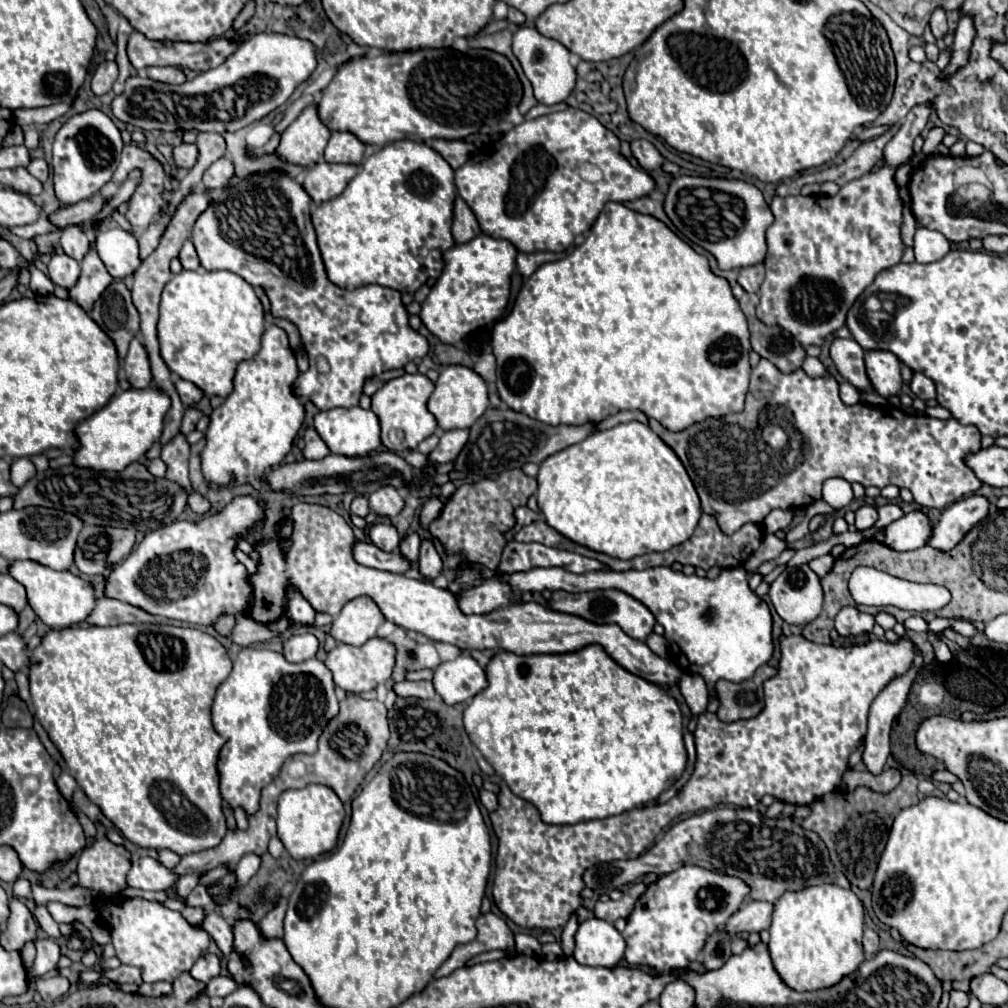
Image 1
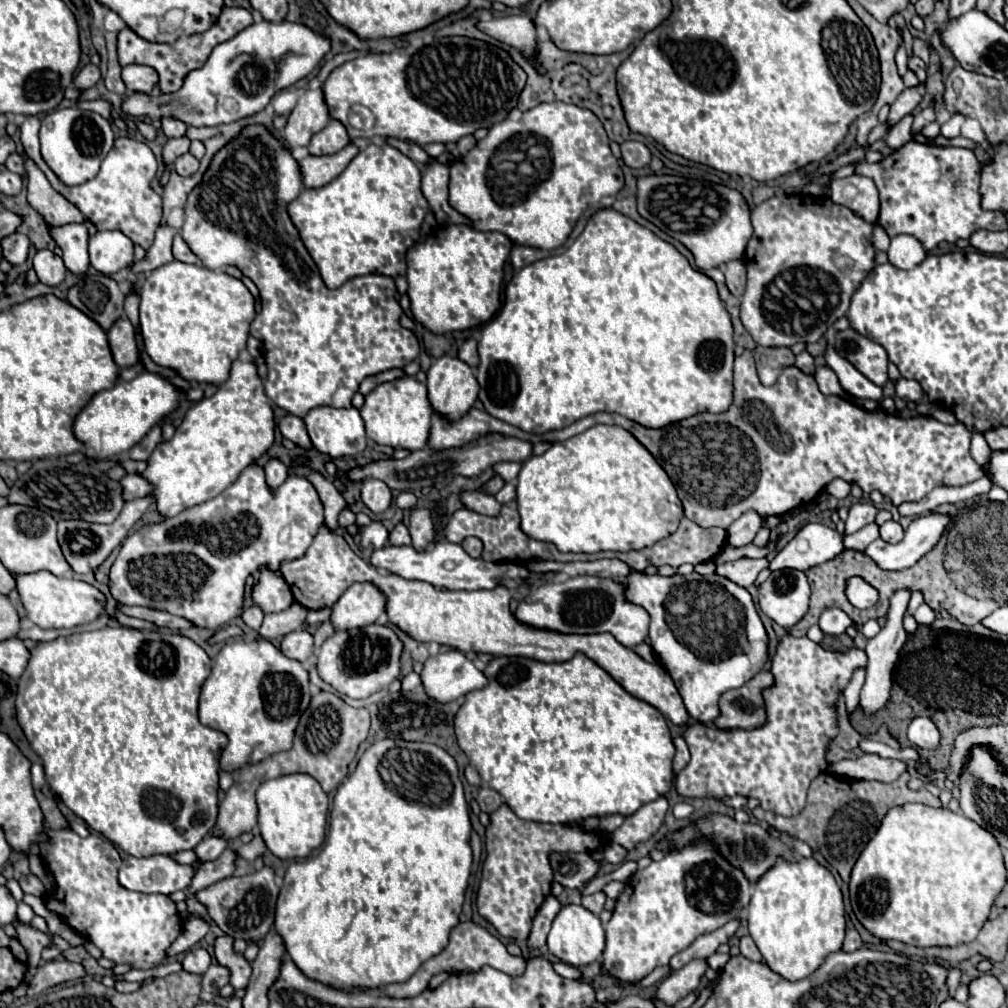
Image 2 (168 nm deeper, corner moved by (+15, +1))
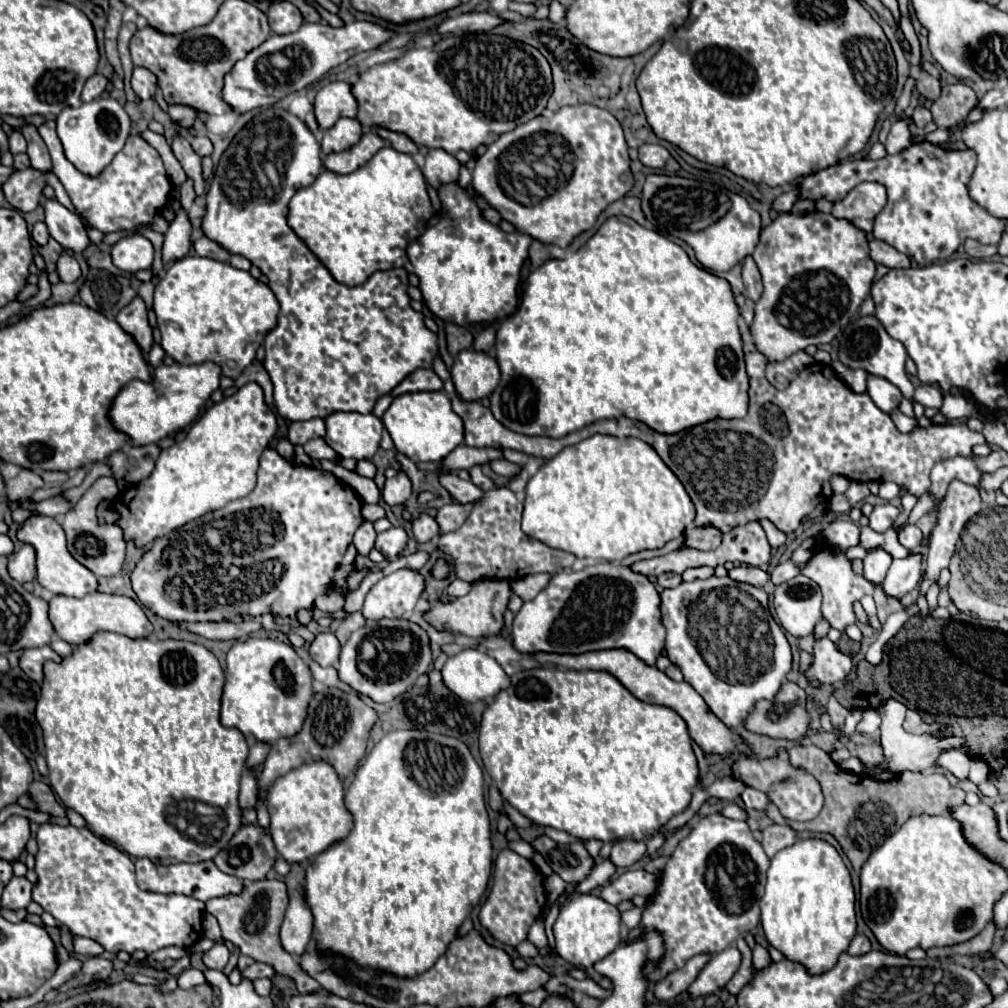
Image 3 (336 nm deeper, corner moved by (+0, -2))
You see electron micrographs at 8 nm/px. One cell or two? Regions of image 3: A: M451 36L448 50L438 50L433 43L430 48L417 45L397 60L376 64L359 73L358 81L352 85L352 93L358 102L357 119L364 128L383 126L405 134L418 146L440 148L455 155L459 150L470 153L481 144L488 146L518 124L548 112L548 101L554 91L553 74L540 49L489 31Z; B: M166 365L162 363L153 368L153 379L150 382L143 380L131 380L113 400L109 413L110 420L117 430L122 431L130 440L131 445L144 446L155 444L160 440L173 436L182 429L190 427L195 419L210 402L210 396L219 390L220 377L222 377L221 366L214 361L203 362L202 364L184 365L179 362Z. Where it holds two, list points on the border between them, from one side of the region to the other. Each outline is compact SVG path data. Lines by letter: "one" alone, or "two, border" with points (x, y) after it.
A: one
B: one

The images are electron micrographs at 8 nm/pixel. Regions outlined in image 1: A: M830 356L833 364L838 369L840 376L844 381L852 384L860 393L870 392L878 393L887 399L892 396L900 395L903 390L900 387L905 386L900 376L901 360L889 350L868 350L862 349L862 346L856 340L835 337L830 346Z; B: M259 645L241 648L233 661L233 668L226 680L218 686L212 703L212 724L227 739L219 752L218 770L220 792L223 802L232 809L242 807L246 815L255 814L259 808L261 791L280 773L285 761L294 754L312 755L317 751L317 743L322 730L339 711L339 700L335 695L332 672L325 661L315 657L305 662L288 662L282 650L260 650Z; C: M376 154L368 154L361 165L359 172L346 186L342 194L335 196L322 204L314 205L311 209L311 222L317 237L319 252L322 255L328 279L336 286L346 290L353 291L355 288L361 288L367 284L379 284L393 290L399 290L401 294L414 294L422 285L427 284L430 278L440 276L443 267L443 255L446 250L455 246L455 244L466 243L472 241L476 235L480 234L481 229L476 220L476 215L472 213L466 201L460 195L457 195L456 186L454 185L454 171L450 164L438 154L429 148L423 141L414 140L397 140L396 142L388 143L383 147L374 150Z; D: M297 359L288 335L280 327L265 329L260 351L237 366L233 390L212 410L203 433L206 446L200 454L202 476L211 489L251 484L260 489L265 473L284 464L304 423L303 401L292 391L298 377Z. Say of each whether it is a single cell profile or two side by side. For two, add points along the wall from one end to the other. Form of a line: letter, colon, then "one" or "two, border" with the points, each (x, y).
A: two, border (865, 351), (863, 353), (865, 372), (874, 391)
B: one
C: two, border (456, 194), (452, 202), (452, 221), (450, 227), (455, 243)
D: one

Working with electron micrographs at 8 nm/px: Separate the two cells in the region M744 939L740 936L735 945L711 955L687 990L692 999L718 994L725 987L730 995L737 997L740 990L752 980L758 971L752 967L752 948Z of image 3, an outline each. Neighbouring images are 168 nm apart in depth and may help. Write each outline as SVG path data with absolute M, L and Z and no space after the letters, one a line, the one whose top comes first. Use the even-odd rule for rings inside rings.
M740 936L736 940L736 947L742 954L740 968L725 986L730 995L734 995L735 997L737 997L740 990L742 990L742 988L744 988L744 986L752 980L755 974L758 973L758 971L752 967L752 948L748 946L744 939L745 938L743 936Z
M730 945L722 952L711 955L709 962L698 973L698 977L689 986L688 995L693 999L709 994L718 994L733 978L742 962L742 954L735 945Z

